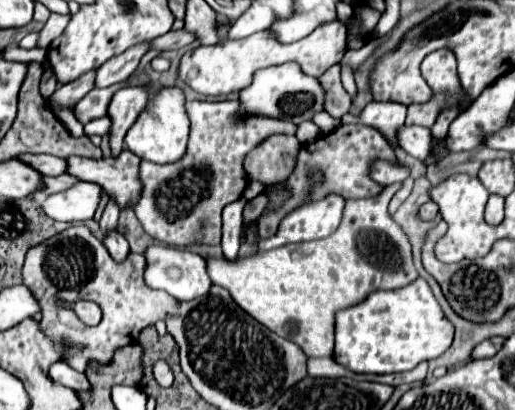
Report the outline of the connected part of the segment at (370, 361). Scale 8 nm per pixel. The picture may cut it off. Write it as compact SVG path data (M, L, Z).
M415 279L413 283L393 291L373 291L361 303L337 311L333 359L341 365L347 365L355 373L379 373L379 375L399 373L399 371L411 371L421 361L431 361L439 357L449 349L451 341L453 341L453 325L445 319L427 281Z

